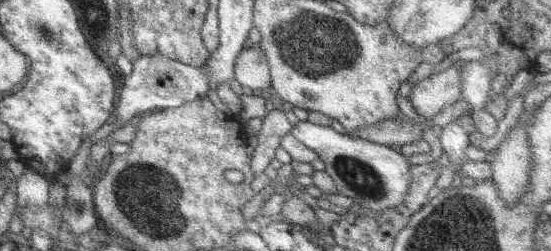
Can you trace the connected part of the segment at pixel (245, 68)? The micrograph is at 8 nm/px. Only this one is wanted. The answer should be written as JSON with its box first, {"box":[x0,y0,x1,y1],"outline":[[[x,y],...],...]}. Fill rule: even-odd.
{"box":[233,48,269,93],"outline":[[[243,48],[234,62],[233,79],[238,81],[246,92],[256,93],[269,87],[269,69],[265,55],[257,48]]]}

